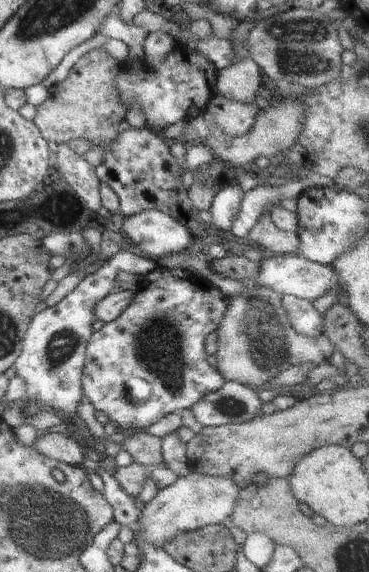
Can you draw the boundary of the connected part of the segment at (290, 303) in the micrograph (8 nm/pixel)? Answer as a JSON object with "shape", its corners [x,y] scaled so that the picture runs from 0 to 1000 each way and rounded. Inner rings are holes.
{"shape":[[[770,516],[764,533],[786,568],[813,587],[862,591],[875,584],[875,556],[840,526]]]}

